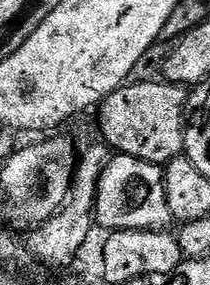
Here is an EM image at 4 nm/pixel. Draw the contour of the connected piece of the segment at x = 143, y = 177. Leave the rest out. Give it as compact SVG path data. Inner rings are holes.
M119 153L106 162L106 170L98 180L98 194L94 200L94 220L106 231L120 229L161 229L171 224L168 195L164 187L163 166Z

